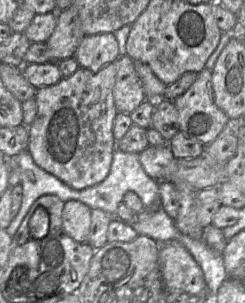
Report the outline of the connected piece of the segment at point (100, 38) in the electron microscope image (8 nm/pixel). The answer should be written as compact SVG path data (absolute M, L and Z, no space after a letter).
M113 33L84 36L73 57L79 67L98 72L120 57L118 42Z

